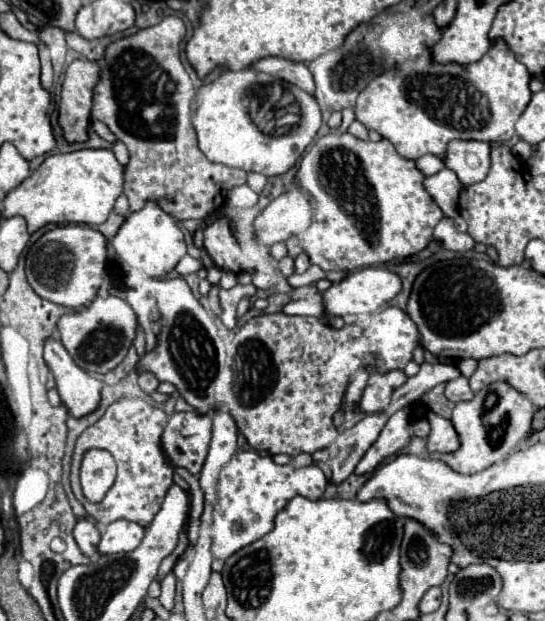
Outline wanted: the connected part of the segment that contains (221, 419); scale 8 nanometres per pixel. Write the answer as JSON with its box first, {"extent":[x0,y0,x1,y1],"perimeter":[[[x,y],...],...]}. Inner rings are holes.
{"extent":[200,408,238,500],"perimeter":[[[216,408],[212,412],[214,424],[212,424],[212,440],[210,450],[204,462],[204,468],[200,472],[200,486],[204,490],[206,500],[214,500],[216,496],[216,482],[222,466],[234,456],[236,452],[236,436],[238,428],[234,424],[234,418],[224,408]]]}

